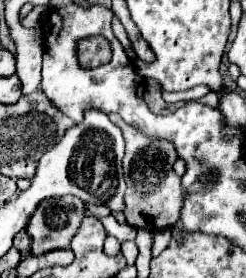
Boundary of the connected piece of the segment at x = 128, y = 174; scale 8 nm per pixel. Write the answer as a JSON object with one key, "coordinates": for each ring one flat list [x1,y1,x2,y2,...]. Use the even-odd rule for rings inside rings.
{"coordinates":[[116,113,108,115,110,121,122,129,126,139,126,155,124,155,124,177,126,177,126,221,136,229,158,231,172,227,178,221,178,213,182,207,182,185,180,177,172,171,172,163,176,161,176,151,170,141,160,141,138,133,134,127,124,123]]}

